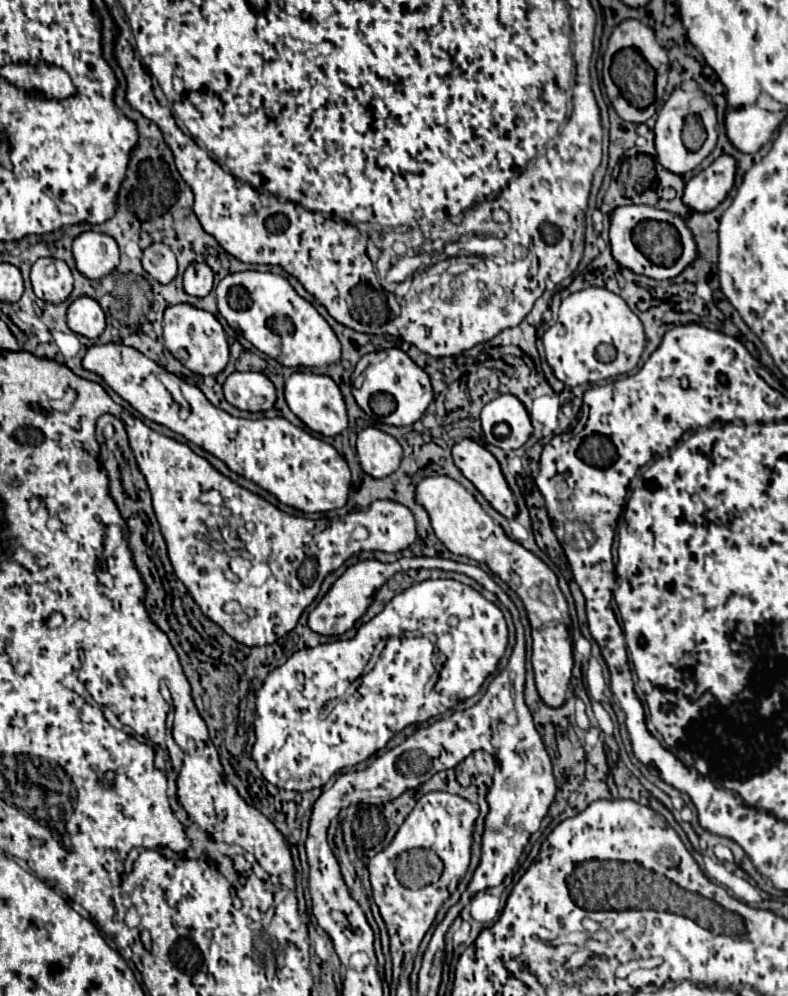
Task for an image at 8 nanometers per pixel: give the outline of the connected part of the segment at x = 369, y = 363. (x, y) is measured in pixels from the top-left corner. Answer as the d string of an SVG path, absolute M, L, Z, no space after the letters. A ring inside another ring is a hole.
M400 348L370 352L362 356L352 374L352 394L358 406L370 418L390 426L410 426L418 422L432 402L432 386L428 374Z

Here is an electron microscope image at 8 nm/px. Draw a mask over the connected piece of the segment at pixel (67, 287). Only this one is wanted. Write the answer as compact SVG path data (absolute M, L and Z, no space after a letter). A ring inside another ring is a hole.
M56 258L36 260L30 272L30 280L34 294L50 304L64 302L74 288L74 278L70 268L66 266L66 262Z

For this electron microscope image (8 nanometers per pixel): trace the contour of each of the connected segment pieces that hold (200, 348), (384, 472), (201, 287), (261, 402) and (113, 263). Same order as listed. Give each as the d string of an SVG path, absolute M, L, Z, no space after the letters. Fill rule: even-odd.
M190 304L170 306L164 312L164 346L196 376L216 376L228 364L228 342L222 324L204 310Z
M366 428L358 434L358 460L372 478L386 478L400 466L402 446L390 434L378 428Z
M194 262L186 268L186 272L184 272L184 290L186 290L186 294L204 298L204 296L210 294L212 286L214 286L214 274L206 264Z
M232 372L224 382L224 398L240 410L266 412L276 402L276 390L260 372Z
M92 230L80 234L74 240L72 252L78 272L90 280L112 274L112 270L116 270L120 264L120 250L116 240Z

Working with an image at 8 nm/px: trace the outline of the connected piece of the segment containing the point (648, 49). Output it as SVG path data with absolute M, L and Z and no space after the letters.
M624 20L618 24L610 36L605 59L611 59L616 52L624 48L636 48L646 62L656 70L656 101L650 106L649 113L655 111L658 104L663 103L668 82L668 56L666 50L654 38L654 30L644 26L640 20Z

